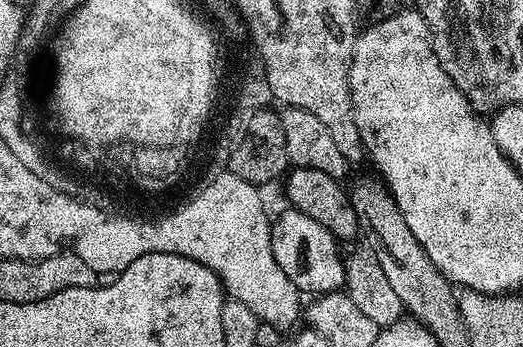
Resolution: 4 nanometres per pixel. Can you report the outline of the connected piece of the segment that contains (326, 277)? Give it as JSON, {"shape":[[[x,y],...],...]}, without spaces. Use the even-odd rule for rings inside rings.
{"shape":[[[286,209],[281,215],[282,212],[273,220],[270,229],[276,265],[280,265],[280,269],[288,273],[299,292],[325,293],[339,290],[346,282],[346,264],[344,255],[338,252],[339,240],[328,229],[324,229],[320,221],[312,221],[312,217],[304,217],[304,213]]]}

